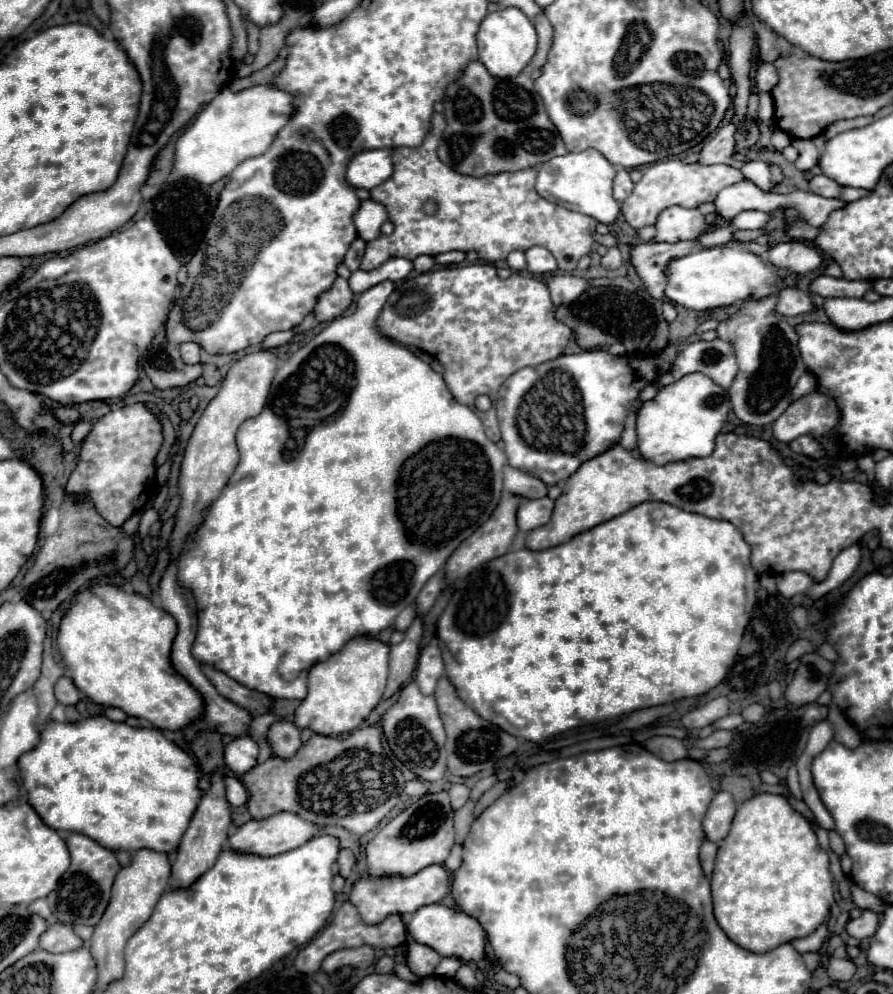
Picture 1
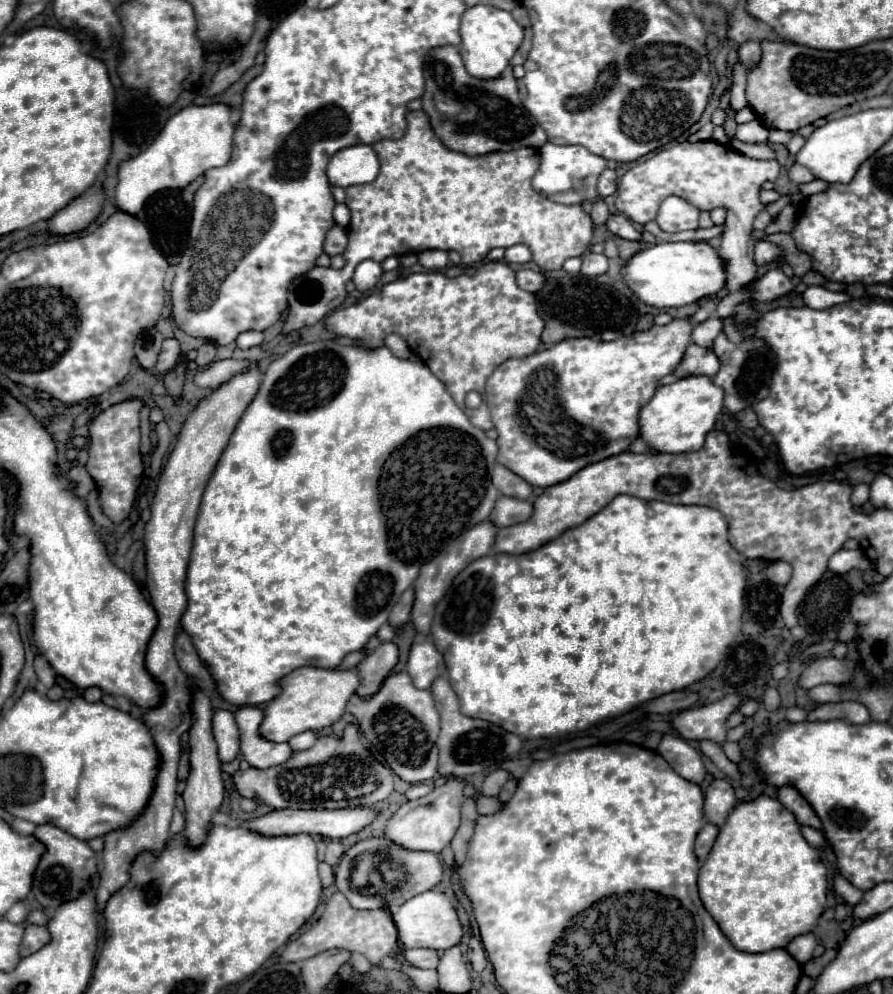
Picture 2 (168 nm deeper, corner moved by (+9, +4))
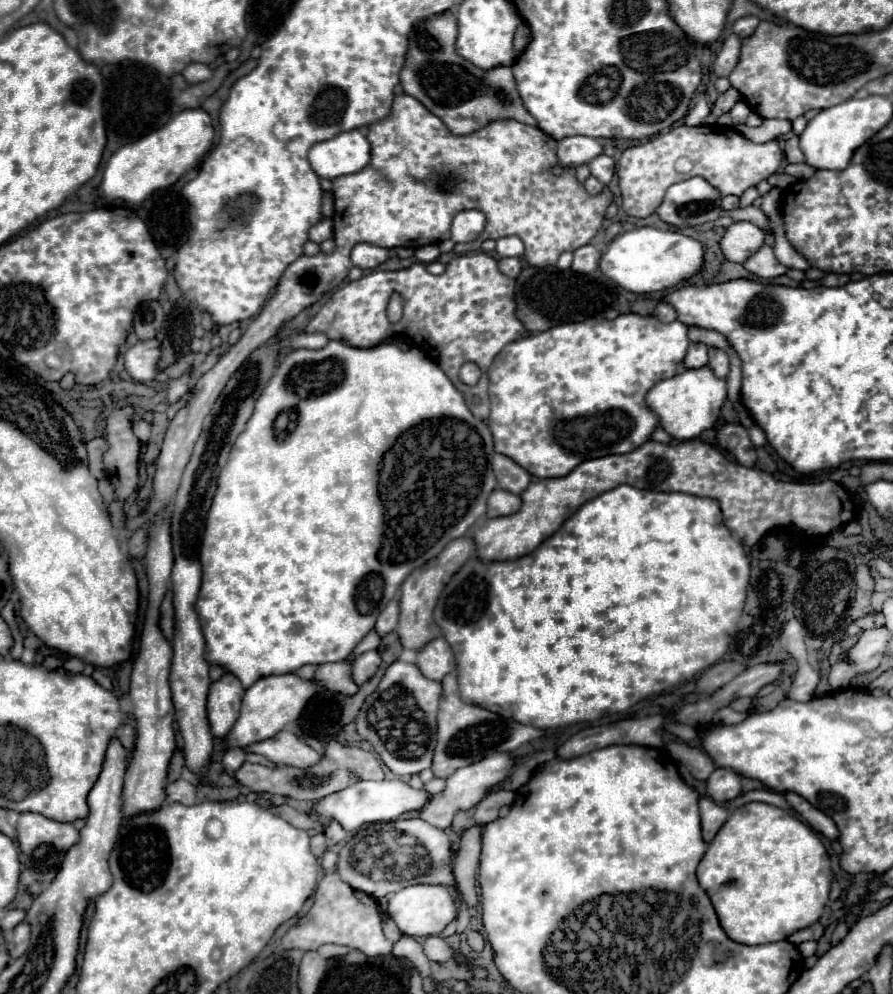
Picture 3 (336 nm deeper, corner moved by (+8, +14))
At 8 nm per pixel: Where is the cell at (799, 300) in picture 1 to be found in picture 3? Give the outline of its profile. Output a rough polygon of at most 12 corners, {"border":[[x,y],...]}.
{"border":[[762,246],[744,262],[760,280],[772,280],[788,272],[776,260],[770,246]]}

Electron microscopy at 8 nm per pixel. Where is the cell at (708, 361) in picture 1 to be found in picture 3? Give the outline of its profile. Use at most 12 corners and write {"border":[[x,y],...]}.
{"border":[[692,342],[684,358],[686,368],[708,364],[708,346]]}

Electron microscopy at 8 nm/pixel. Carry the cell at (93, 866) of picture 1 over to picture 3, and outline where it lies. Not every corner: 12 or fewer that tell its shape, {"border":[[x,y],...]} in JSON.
{"border":[[20,814],[20,862],[48,886],[80,840],[72,824]]}

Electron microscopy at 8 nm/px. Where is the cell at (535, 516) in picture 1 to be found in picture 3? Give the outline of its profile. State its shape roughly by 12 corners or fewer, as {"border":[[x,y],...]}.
{"border":[[496,488],[488,498],[488,518],[510,516],[522,498]]}

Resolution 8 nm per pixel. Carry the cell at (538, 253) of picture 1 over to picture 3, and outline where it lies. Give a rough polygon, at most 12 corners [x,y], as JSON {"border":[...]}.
{"border":[[518,236],[496,240],[498,256],[524,256]]}

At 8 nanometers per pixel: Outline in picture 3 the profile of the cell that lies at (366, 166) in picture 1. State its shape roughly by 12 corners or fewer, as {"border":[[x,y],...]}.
{"border":[[360,130],[318,142],[308,154],[320,178],[356,174],[370,162]]}

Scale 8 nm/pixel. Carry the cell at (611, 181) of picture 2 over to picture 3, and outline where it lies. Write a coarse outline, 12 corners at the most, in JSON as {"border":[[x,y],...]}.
{"border":[[600,154],[590,166],[592,176],[606,186],[614,176],[614,162]]}

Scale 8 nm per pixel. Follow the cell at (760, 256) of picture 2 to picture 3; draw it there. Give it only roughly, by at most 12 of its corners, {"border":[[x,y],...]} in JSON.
{"border":[[734,222],[722,252],[744,264],[764,246],[766,232],[752,222]]}

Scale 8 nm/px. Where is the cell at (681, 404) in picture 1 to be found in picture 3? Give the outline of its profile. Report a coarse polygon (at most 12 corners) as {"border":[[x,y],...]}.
{"border":[[704,366],[660,380],[646,406],[676,440],[712,428],[726,380]]}

